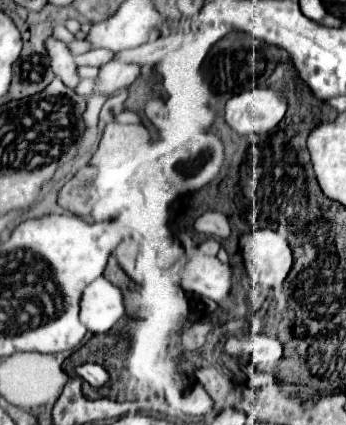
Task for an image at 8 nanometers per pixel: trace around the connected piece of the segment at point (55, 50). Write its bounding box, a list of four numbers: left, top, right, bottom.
[47,38,79,89]

